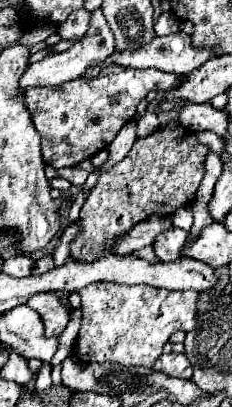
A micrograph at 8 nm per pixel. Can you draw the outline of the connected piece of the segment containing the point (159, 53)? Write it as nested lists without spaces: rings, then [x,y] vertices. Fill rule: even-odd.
[[[178,31],[178,33],[172,33],[172,35],[166,35],[166,37],[156,37],[152,43],[136,49],[136,51],[114,51],[114,55],[100,63],[98,67],[92,67],[88,71],[86,77],[94,77],[100,73],[102,67],[106,65],[122,65],[122,67],[134,67],[134,69],[160,69],[160,71],[168,71],[168,73],[178,73],[178,75],[190,75],[192,71],[196,71],[196,67],[200,67],[202,63],[206,63],[208,59],[212,57],[212,51],[202,51],[202,49],[194,49],[192,43],[190,43],[190,37],[184,33],[184,31]]]

